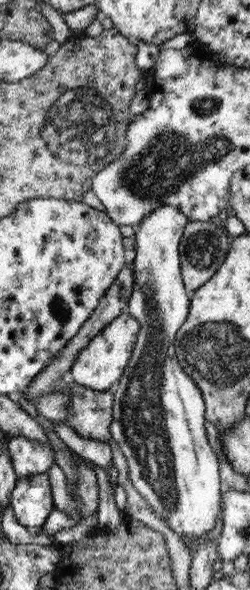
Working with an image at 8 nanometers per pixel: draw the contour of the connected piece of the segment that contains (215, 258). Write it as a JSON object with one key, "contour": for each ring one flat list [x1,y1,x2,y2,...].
{"contour":[[211,221,190,222,187,225,185,236,182,238,182,281,186,286,188,294,193,294,201,284,205,284,209,278,213,277,215,270,222,266,227,252,230,252,232,238,223,226,215,226]]}

